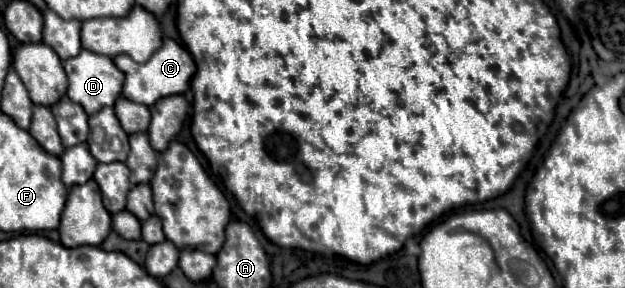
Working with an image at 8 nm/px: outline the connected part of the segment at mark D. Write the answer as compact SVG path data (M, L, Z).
M83 49L81 55L77 55L77 59L67 59L63 63L67 79L69 79L69 87L67 87L67 97L73 103L79 103L87 115L97 113L103 107L111 107L115 105L115 101L121 95L121 83L125 79L125 75L121 75L121 71L117 71L117 67L113 67L113 59L107 55L97 55L93 51Z

